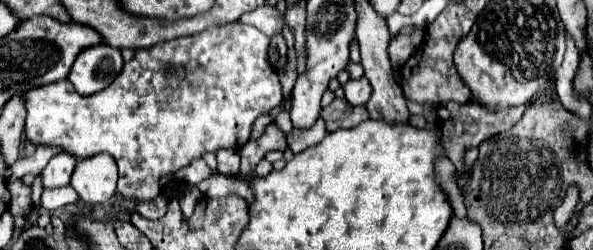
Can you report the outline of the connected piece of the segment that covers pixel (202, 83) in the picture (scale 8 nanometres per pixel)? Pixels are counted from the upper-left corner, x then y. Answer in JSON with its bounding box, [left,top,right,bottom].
[24,21,282,201]

